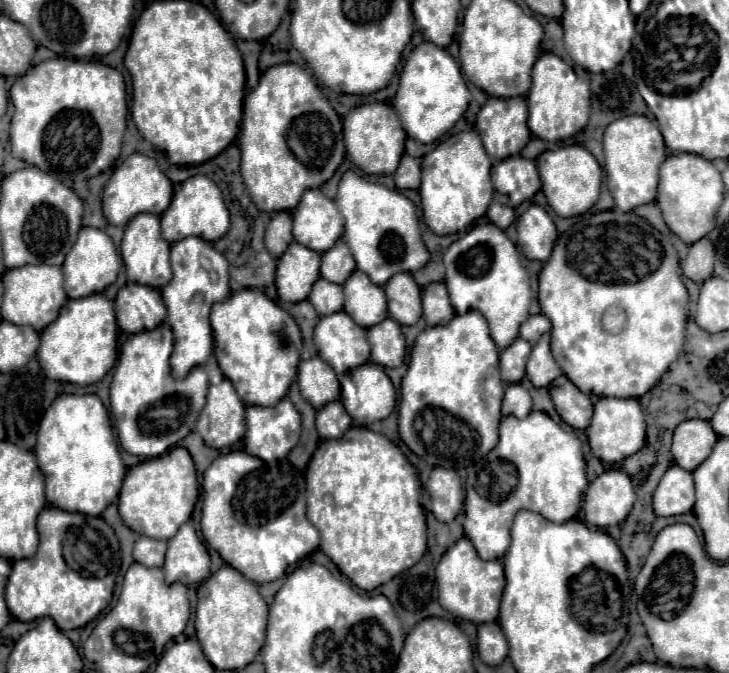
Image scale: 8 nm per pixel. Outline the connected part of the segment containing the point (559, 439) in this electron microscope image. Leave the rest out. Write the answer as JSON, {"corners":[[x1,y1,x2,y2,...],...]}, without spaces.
{"corners":[[530,412,522,420,516,416,504,416,500,422,500,440,488,454,488,464,496,464,496,460,516,464,520,484,524,484,528,496,532,496,532,508,536,508,546,520,560,524,576,516,584,488,588,486,582,444,568,428,556,424,546,412]]}

